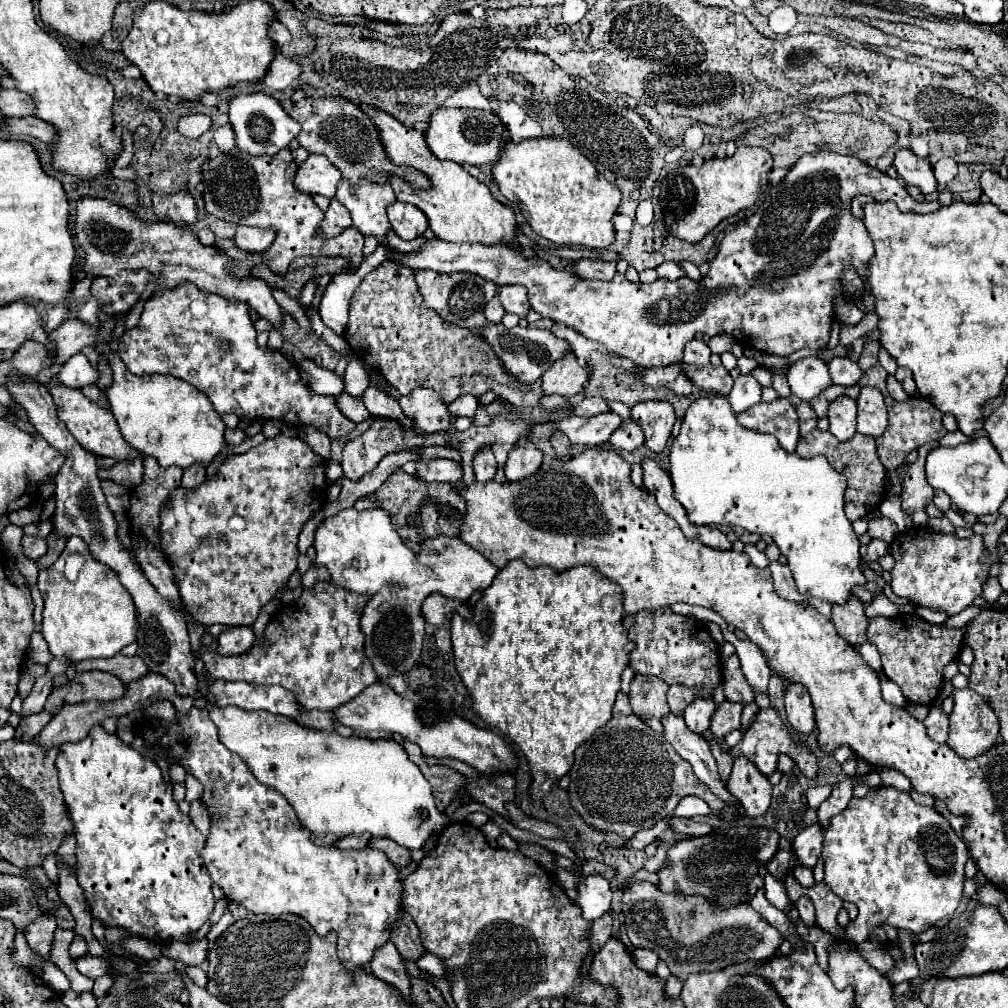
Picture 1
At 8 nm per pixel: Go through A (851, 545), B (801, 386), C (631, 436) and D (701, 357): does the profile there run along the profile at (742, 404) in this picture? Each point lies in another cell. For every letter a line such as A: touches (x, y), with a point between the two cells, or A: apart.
A: touches (730, 406)
B: apart
C: apart
D: apart

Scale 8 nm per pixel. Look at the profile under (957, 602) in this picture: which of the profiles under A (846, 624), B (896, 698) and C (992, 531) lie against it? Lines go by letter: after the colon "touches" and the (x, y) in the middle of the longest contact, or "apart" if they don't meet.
A: apart
B: apart
C: touches (983, 543)

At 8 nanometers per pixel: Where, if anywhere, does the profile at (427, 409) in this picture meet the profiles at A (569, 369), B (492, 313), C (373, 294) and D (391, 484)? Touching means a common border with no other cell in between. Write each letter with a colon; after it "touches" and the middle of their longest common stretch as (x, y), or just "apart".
A: apart
B: apart
C: touches (432, 389)
D: apart

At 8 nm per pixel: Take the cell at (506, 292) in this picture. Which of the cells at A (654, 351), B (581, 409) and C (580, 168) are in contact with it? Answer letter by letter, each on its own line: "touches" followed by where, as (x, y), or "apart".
A: touches (521, 286)
B: apart
C: apart

